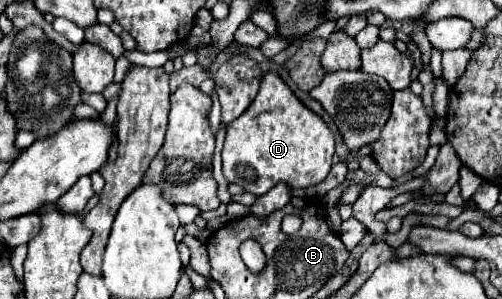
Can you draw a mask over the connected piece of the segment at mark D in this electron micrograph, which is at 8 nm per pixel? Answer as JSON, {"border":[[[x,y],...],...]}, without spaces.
{"border":[[[270,71],[250,107],[226,127],[222,173],[228,183],[236,183],[254,195],[268,193],[280,181],[294,189],[306,189],[326,179],[332,155],[334,135],[330,127],[290,91],[278,73]]]}

